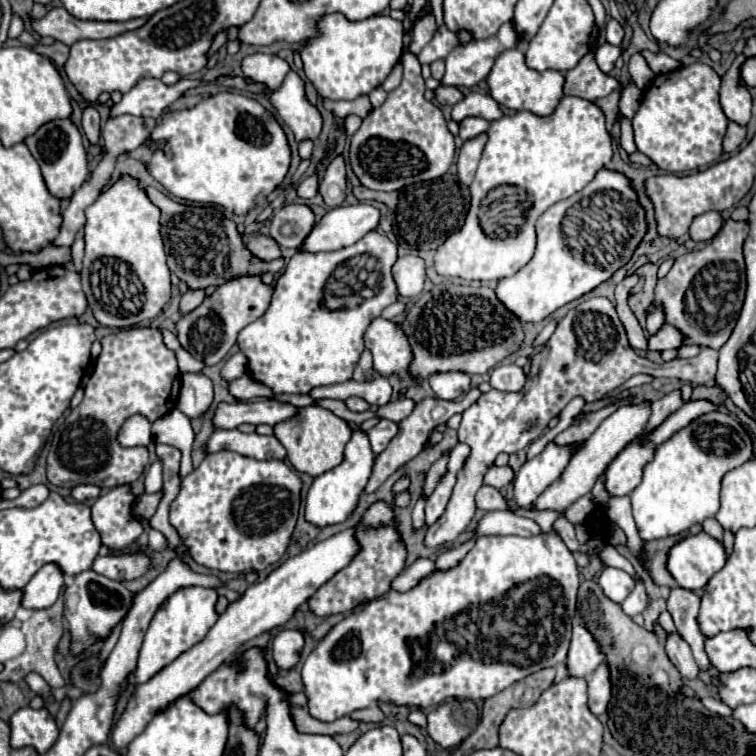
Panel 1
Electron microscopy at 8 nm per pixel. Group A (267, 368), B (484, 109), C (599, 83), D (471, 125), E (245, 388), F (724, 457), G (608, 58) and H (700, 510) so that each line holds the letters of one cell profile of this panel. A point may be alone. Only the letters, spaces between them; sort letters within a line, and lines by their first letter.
A
B
C
D
E
F H
G

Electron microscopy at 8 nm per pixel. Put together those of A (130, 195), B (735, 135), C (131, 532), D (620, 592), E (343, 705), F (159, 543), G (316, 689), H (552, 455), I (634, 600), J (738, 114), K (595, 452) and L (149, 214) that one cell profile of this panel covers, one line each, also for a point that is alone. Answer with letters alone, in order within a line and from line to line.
A L
B
C
D
E G
F
H
I
J
K

